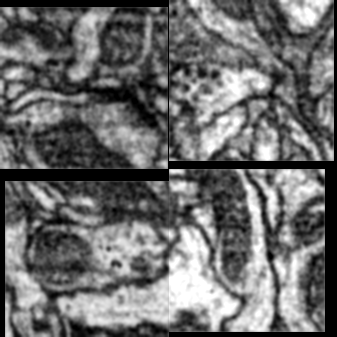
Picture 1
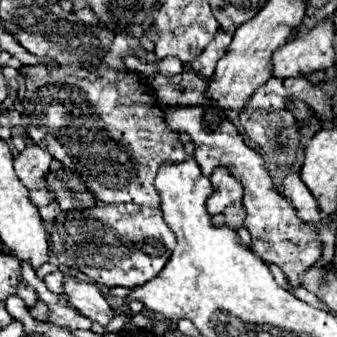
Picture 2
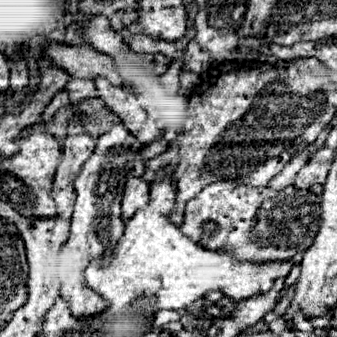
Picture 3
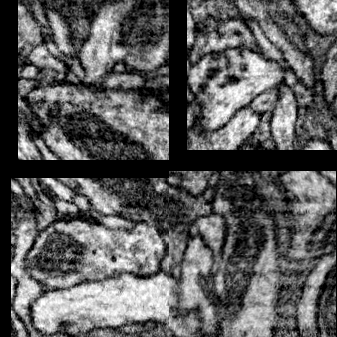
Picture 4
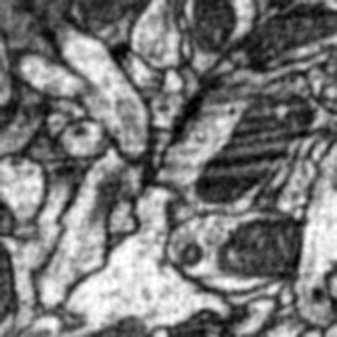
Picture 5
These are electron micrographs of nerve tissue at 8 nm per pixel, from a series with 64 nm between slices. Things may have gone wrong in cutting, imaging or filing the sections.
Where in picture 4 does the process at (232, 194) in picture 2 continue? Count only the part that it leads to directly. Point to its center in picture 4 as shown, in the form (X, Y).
(210, 227)

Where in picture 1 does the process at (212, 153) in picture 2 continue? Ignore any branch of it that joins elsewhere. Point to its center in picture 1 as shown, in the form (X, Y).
(241, 257)

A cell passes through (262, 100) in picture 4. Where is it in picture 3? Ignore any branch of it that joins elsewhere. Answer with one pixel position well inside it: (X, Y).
(77, 89)

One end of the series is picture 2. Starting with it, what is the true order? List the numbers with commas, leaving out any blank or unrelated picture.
2, 5, 3, 1, 4

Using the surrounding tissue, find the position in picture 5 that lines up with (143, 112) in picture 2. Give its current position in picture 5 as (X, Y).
(198, 130)

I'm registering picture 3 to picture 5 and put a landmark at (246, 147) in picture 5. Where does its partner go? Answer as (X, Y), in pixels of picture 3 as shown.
(264, 121)

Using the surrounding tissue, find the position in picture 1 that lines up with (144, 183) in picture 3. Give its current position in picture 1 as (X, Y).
(194, 203)

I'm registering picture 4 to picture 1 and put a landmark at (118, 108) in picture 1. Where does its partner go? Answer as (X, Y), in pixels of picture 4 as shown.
(138, 94)

